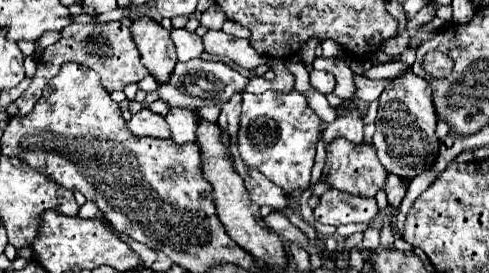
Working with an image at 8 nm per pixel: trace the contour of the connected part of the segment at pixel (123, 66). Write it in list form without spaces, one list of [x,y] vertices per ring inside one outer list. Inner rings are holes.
[[[126,19],[124,21],[110,21],[110,23],[88,23],[88,25],[72,23],[70,27],[60,31],[60,39],[54,45],[50,45],[42,51],[42,55],[38,59],[36,75],[32,77],[30,87],[16,101],[22,115],[32,111],[34,103],[42,97],[46,83],[60,71],[62,63],[66,63],[66,61],[76,61],[76,63],[82,63],[82,65],[98,71],[106,91],[124,89],[128,83],[138,83],[142,77],[148,75],[146,67],[142,67],[142,63],[140,63],[140,53],[130,37]]]

